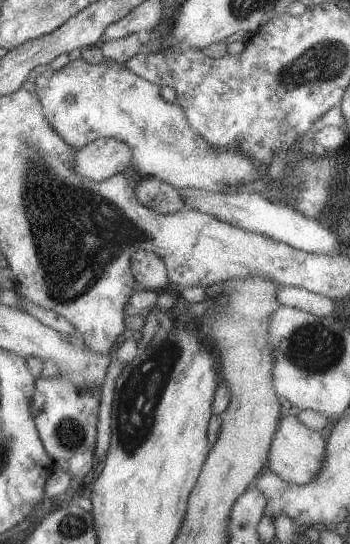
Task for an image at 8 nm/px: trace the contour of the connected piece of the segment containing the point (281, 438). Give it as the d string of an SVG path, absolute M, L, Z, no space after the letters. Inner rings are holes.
M286 411L279 419L272 442L268 448L265 468L272 474L276 474L280 480L288 484L306 484L312 480L324 460L324 439L319 430L308 428L300 422L294 414L294 411Z

